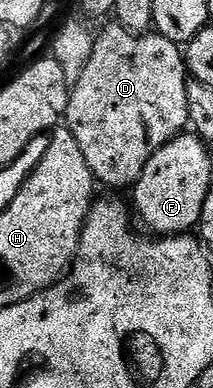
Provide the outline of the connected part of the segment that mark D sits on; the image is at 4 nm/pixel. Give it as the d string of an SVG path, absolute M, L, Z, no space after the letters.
M111 23L92 43L92 54L82 75L71 86L68 95L66 127L78 139L78 148L90 167L93 178L112 189L135 186L146 163L168 141L189 128L186 87L190 80L181 46L155 31L143 35L131 33L119 23Z

